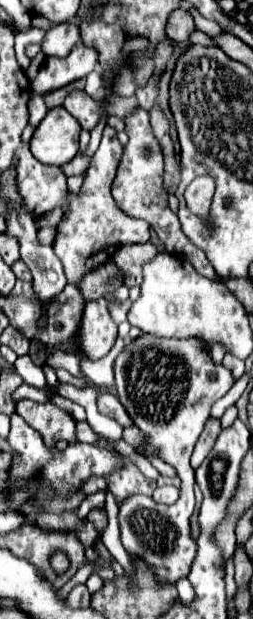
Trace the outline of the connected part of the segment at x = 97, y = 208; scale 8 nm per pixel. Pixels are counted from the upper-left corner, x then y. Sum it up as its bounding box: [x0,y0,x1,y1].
[53,125,149,283]

